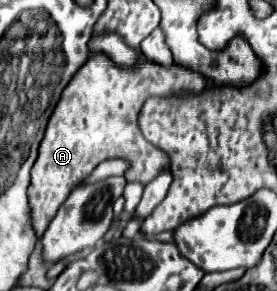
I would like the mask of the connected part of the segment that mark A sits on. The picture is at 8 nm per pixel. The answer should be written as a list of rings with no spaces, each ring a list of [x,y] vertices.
[[[102,53],[90,55],[88,61],[76,71],[74,79],[64,89],[56,105],[46,135],[40,143],[38,159],[30,171],[28,201],[32,207],[32,221],[38,237],[54,219],[58,207],[66,201],[70,191],[92,173],[104,159],[128,159],[130,167],[124,173],[128,181],[148,183],[168,165],[168,155],[148,143],[138,129],[138,113],[148,97],[182,97],[198,95],[206,89],[206,79],[200,73],[176,67],[164,67],[140,59],[134,67],[126,69]]]

